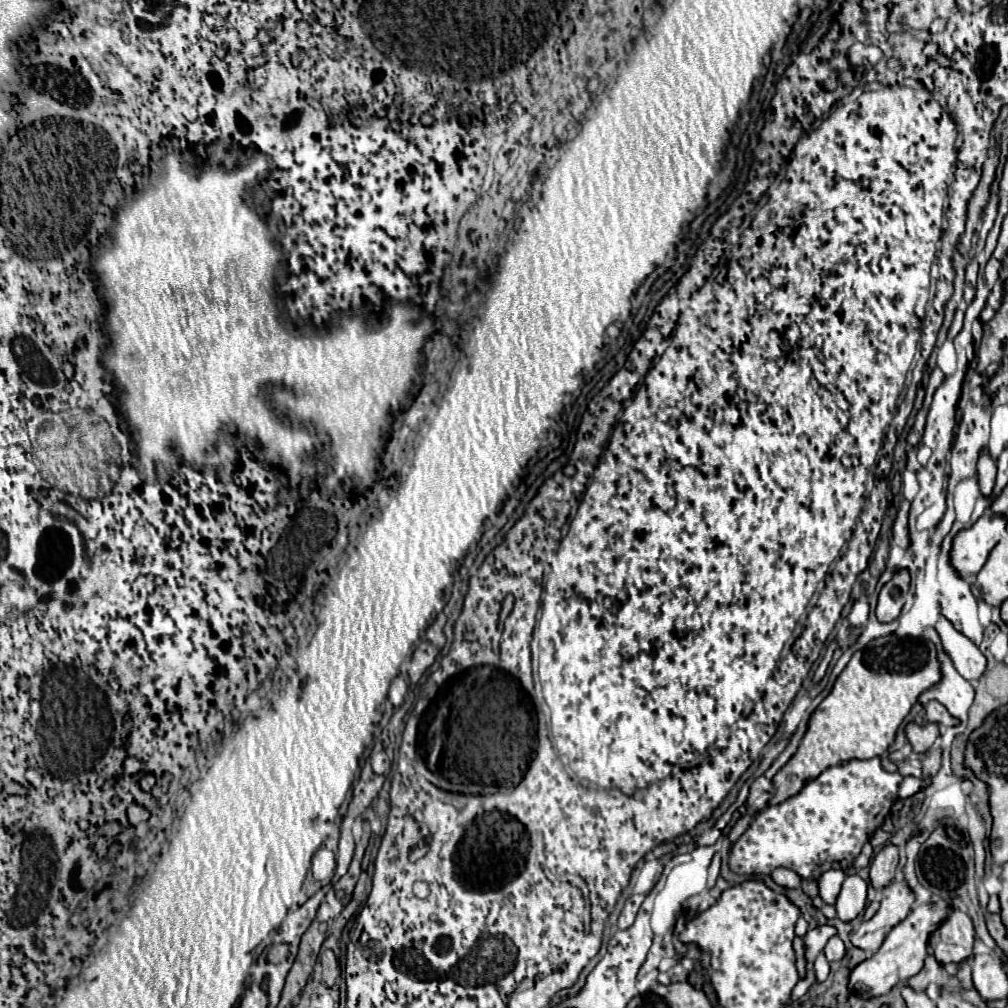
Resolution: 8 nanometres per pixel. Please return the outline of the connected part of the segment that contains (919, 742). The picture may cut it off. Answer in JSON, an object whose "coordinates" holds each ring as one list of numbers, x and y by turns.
{"coordinates":[[910,722,904,732,906,732,906,738,912,744,914,752,928,752,932,748,934,740,938,738,938,726,932,722,922,722,922,724]]}

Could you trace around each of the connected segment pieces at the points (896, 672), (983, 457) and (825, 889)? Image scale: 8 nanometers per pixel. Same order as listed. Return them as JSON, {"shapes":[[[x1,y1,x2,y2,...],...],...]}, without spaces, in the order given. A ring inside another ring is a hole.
{"shapes":[[[888,634,872,640,866,648,856,650,848,666,836,678,830,694,812,712,796,754,772,778,774,792,768,804,774,806,794,796,806,782,818,778,830,766,854,758,866,760,882,756,894,742,898,726,916,704,918,696,938,680,940,666,930,640]],[[982,450,978,458,978,482,984,496,992,494,994,480,996,480,996,460,986,450]],[[828,870,818,878,818,890,820,890,820,896,826,904,836,902,836,896,840,892,840,884,844,882,844,876,846,874,842,870]]]}

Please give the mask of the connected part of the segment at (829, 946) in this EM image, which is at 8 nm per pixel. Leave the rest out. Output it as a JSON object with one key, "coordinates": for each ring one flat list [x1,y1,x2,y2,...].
{"coordinates":[[837,935,830,938,824,947,824,954,828,960,840,961,845,953,845,945]]}

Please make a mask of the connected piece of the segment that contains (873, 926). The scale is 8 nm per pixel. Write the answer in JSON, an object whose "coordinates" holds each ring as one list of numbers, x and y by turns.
{"coordinates":[[892,882,888,888,882,888,880,910,868,922,862,922,858,930,854,930,850,938,852,944,866,952,876,950,884,942,884,936,908,916,914,898,916,896,906,882]]}

